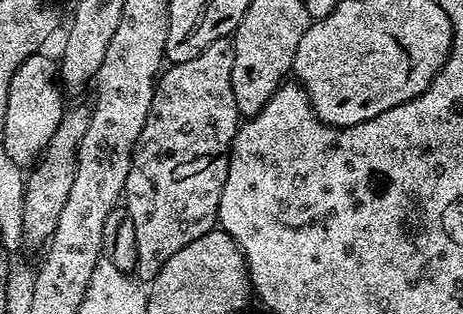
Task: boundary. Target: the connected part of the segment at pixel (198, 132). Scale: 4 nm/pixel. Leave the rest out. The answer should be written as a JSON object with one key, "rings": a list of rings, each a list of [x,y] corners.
{"rings":[[[221,38],[208,44],[204,52],[192,56],[192,60],[167,65],[155,81],[152,108],[148,108],[148,120],[144,120],[144,128],[140,128],[140,136],[134,145],[124,191],[124,207],[135,228],[136,260],[133,273],[138,274],[142,284],[149,284],[160,268],[164,268],[164,264],[180,252],[180,248],[188,248],[192,240],[200,240],[200,236],[218,226],[220,192],[224,192],[234,133],[240,125],[232,88],[232,64],[231,39]]]}

